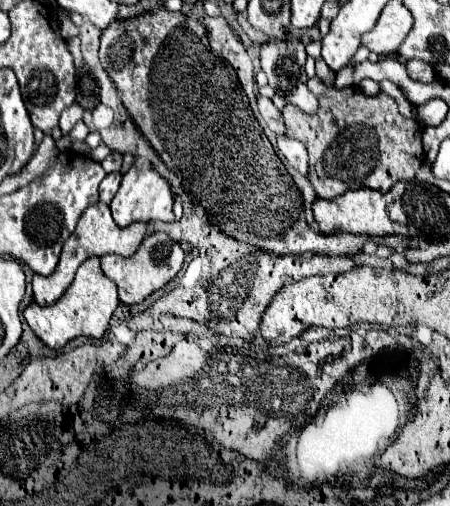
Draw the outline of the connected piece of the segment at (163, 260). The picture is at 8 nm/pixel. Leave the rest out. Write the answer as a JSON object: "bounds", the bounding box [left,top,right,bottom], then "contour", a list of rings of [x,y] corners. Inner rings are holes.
{"bounds":[101,232,183,306],"contour":[[[153,232],[151,236],[147,236],[141,242],[139,250],[129,258],[123,258],[117,254],[107,254],[101,258],[103,274],[117,284],[119,300],[127,306],[143,302],[149,294],[157,292],[159,288],[169,284],[177,276],[181,266],[183,266],[183,248],[179,242],[171,240],[165,232]]]}

